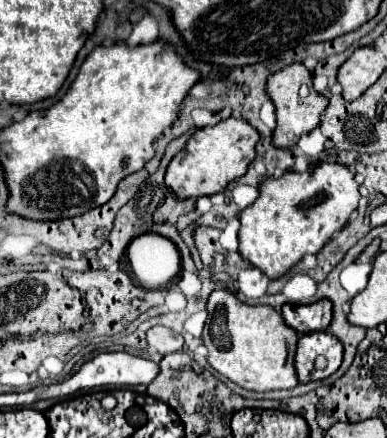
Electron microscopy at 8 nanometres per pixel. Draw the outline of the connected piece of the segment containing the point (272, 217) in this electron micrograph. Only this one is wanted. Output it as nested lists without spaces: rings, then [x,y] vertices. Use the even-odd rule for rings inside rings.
[[[319,162],[313,172],[285,172],[281,178],[265,178],[259,198],[239,216],[239,254],[263,270],[271,280],[287,274],[305,254],[317,254],[339,232],[359,204],[359,184],[347,166]]]

